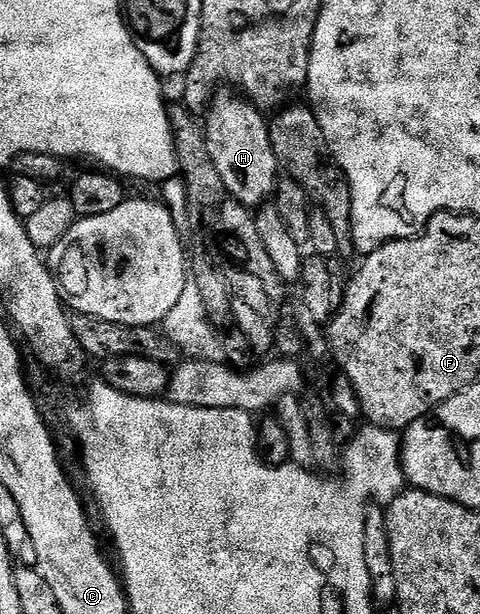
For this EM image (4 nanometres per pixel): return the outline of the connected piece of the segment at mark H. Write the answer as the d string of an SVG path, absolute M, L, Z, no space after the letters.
M220 90L208 105L207 116L204 124L206 150L210 150L210 158L222 177L225 193L247 208L259 208L275 193L276 182L282 172L280 163L276 161L274 146L270 146L269 121L265 113L239 91Z

